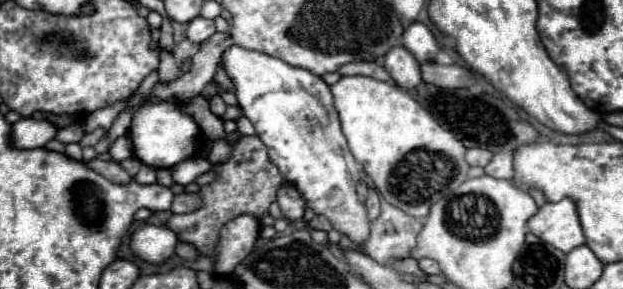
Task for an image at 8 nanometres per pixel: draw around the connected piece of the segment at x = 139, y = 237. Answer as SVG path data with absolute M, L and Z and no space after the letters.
M147 222L131 234L133 254L149 264L163 264L165 260L169 260L175 252L177 242L179 240L173 230Z

